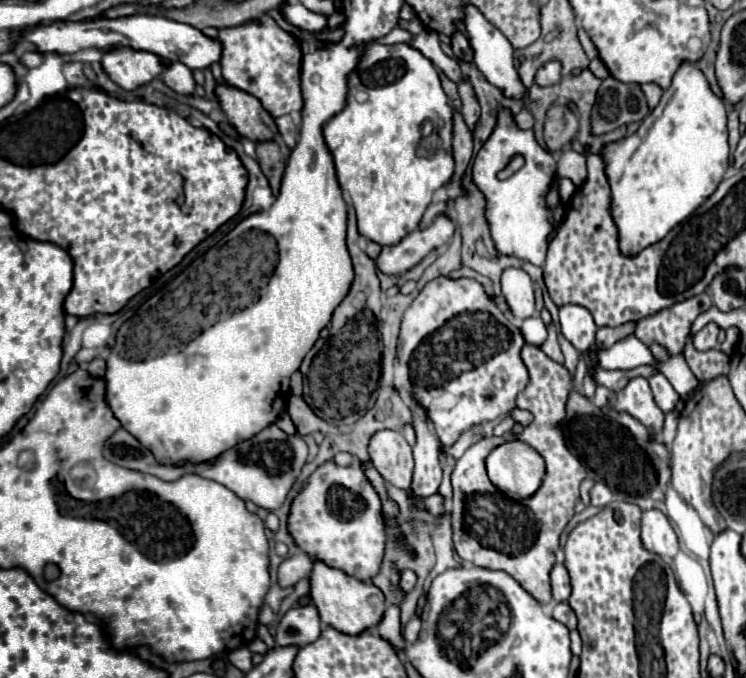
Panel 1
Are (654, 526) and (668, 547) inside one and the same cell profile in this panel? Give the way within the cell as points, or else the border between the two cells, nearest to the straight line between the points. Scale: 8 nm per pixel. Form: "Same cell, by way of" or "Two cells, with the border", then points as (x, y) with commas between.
Same cell, by way of (665, 548)

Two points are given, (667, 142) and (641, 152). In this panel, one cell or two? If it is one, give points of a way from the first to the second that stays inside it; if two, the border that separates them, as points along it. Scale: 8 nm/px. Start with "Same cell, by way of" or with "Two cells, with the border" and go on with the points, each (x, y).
Same cell, by way of (654, 147)

